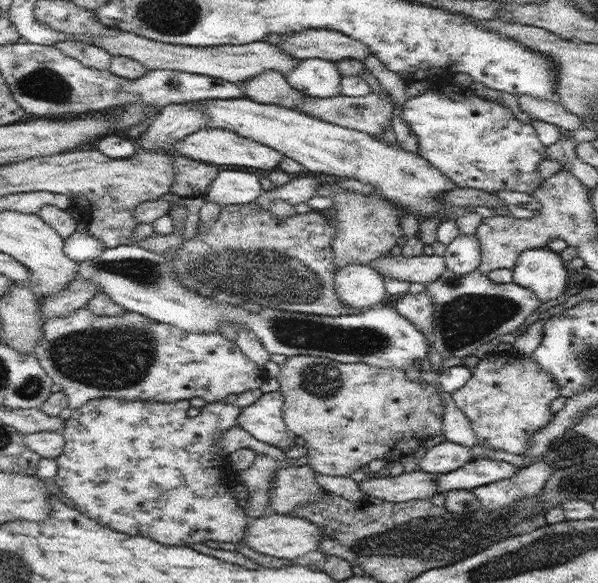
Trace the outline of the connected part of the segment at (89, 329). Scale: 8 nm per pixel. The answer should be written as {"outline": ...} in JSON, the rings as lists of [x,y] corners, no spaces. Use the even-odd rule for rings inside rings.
{"outline":[[[81,308],[71,316],[53,316],[45,320],[45,336],[39,340],[37,356],[47,374],[67,392],[71,406],[83,408],[91,400],[153,400],[175,404],[175,400],[203,398],[207,404],[223,400],[229,394],[259,390],[265,382],[265,370],[249,360],[233,340],[225,340],[219,332],[185,332],[173,324],[161,324],[139,312],[123,312],[119,316],[99,316],[89,308]]]}

